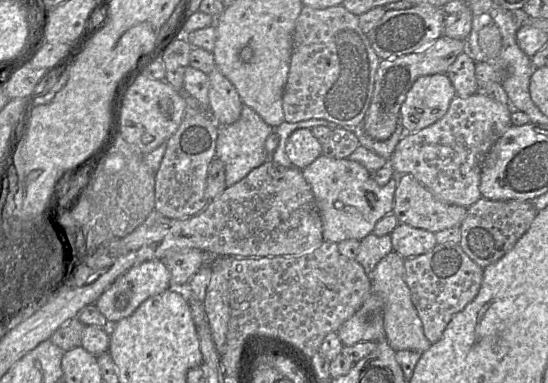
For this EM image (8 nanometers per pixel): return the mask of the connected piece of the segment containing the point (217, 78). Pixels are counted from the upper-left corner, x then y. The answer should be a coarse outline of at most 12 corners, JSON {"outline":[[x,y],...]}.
{"outline":[[217,69],[209,74],[208,114],[218,125],[236,122],[243,103]]}

